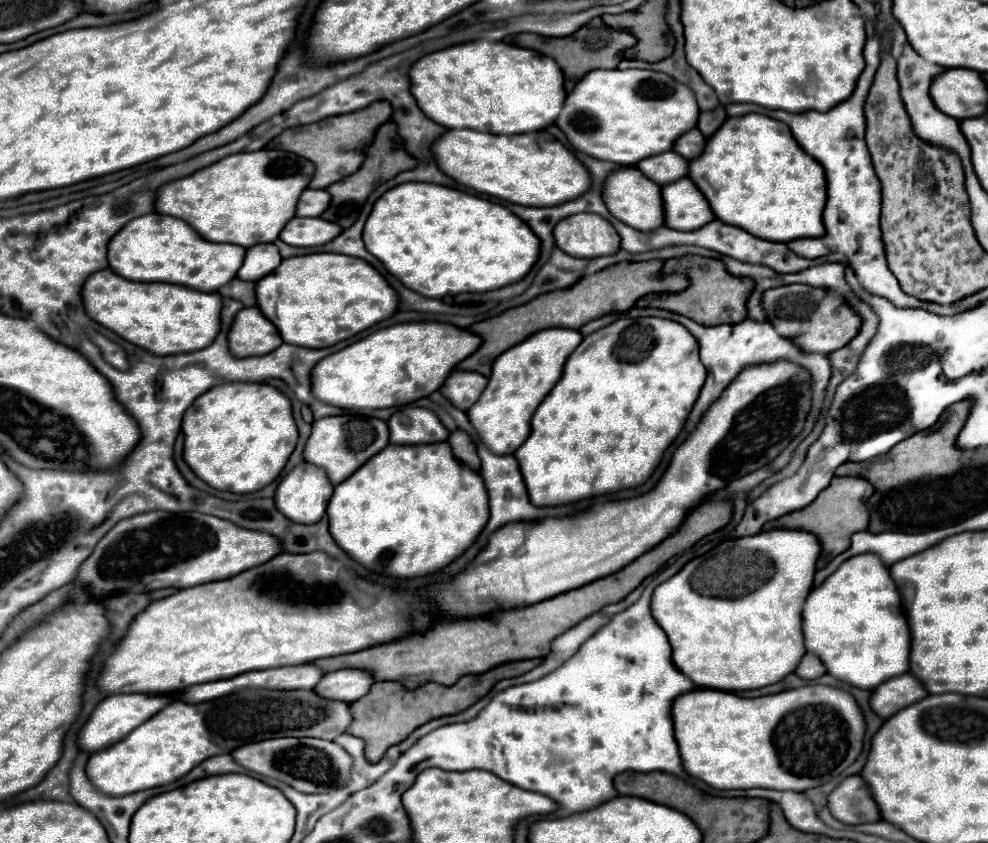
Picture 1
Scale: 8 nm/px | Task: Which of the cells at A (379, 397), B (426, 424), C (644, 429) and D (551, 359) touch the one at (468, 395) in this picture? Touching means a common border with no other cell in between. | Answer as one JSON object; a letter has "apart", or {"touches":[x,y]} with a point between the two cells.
{"A":{"touches":[447,377]},"B":"apart","C":"apart","D":{"touches":[479,396]}}

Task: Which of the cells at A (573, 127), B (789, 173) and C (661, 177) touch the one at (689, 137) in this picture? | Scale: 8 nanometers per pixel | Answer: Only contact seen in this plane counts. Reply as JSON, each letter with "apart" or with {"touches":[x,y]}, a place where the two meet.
{"A":{"touches":[680,134]},"B":{"touches":[701,151]},"C":{"touches":[680,155]}}

